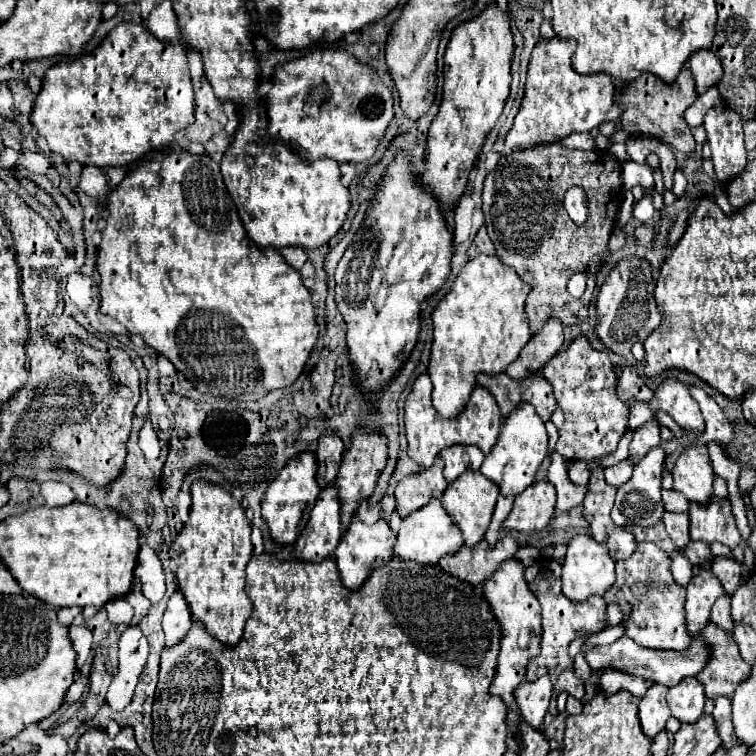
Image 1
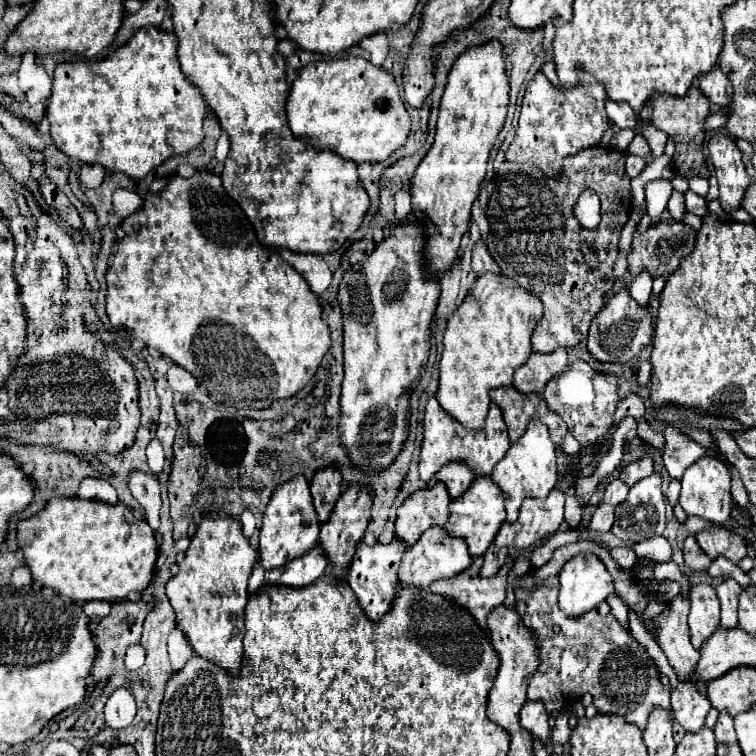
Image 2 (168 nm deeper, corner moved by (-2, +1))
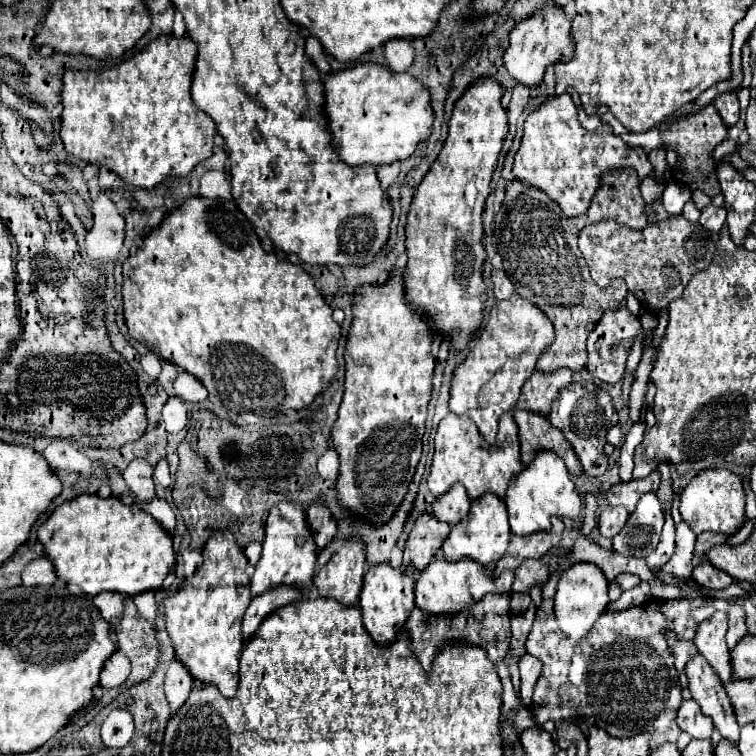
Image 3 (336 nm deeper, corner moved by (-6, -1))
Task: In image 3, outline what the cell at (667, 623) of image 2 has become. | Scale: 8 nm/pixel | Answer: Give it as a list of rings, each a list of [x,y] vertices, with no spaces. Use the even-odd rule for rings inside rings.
[[[695,656],[687,662],[685,674],[689,678],[689,690],[693,694],[693,700],[701,706],[703,714],[707,714],[719,734],[737,744],[739,742],[739,724],[733,714],[733,706],[727,698],[727,692],[723,684],[719,682],[719,676],[715,670],[707,664],[703,656]]]

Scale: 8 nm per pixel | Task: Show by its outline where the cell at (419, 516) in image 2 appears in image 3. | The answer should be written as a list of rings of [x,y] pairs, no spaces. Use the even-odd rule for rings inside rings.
[[[423,512],[413,532],[407,540],[407,546],[403,550],[403,570],[407,566],[413,566],[415,572],[421,572],[427,568],[427,564],[439,554],[443,540],[447,538],[451,526],[445,522],[439,522],[435,516]]]

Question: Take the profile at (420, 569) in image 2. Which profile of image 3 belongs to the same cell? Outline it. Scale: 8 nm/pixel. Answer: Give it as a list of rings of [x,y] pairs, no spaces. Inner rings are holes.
[[[435,558],[419,574],[419,578],[415,582],[415,606],[433,618],[443,618],[443,616],[455,616],[455,614],[463,612],[465,606],[479,602],[485,594],[491,594],[491,592],[497,592],[497,594],[501,592],[501,594],[511,596],[513,572],[503,572],[499,578],[493,574],[485,574],[485,572],[487,572],[487,568],[483,564],[473,562],[473,560],[447,562],[447,560]]]

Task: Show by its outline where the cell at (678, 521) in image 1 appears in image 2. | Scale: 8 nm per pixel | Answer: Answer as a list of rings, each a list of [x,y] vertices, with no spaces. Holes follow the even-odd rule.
[[[687,536],[683,542],[683,558],[685,558],[685,564],[693,572],[705,572],[707,566],[711,564],[711,558],[699,548],[699,544],[695,542],[693,536]]]

